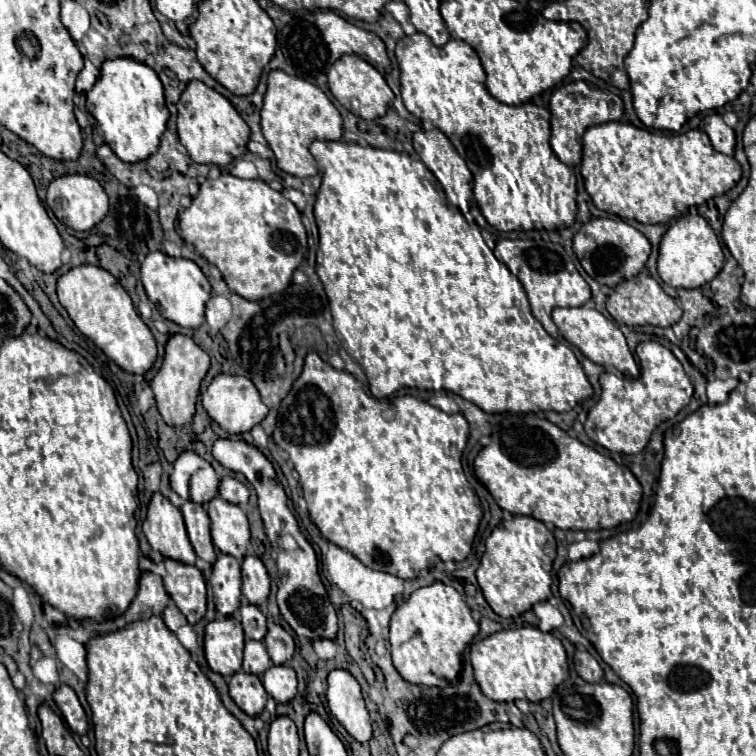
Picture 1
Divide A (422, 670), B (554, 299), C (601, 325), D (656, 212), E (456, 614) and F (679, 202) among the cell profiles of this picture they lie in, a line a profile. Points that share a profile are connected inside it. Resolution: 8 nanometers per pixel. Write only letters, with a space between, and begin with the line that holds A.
A E
B
C
D F

